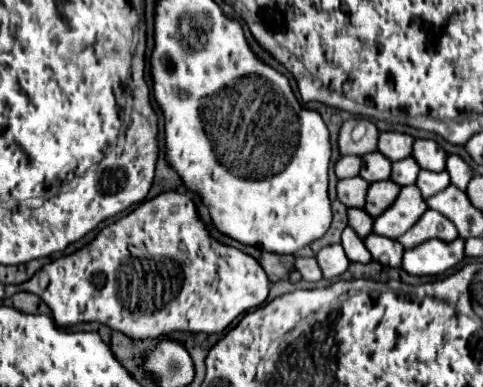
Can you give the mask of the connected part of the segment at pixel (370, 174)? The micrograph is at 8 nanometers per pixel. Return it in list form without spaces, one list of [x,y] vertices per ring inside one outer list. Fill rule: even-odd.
[[[374,151],[374,153],[364,155],[362,161],[364,161],[364,165],[362,165],[360,177],[364,177],[368,183],[390,179],[390,173],[392,173],[392,161],[386,159],[384,155],[380,155],[380,151]]]

